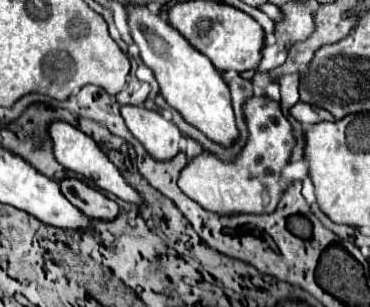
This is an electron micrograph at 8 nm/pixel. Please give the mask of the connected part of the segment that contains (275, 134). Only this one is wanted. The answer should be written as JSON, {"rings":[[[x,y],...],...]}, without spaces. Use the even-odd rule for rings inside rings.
{"rings":[[[256,95],[244,103],[244,115],[250,131],[250,139],[242,149],[242,155],[234,163],[222,163],[210,153],[198,155],[190,161],[178,179],[180,189],[202,205],[206,211],[218,215],[238,215],[238,213],[272,213],[282,197],[280,193],[280,171],[288,163],[294,137],[288,119],[280,111],[280,103],[270,97]]]}

